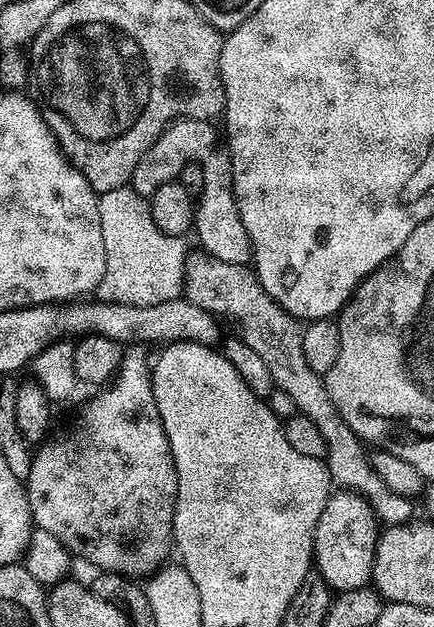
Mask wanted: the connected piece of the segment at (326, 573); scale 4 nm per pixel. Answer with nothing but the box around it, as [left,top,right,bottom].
[314,490,381,592]

